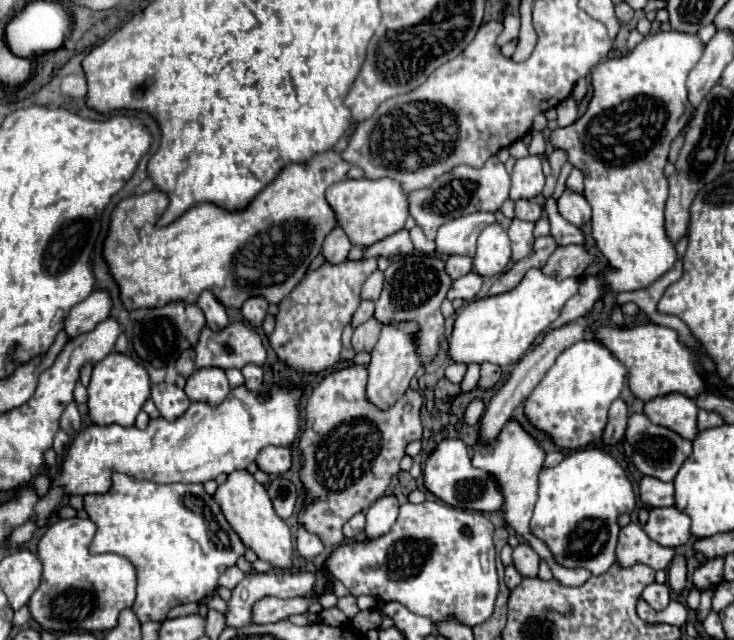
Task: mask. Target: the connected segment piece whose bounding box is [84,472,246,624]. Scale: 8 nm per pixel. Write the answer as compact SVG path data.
M112 472L112 486L106 494L86 494L84 510L88 518L96 524L96 536L90 544L92 554L114 552L132 562L138 580L138 594L132 606L134 614L142 624L162 622L170 608L186 602L198 602L200 598L216 590L220 574L234 566L240 556L244 556L246 546L238 534L226 522L216 500L206 494L202 484L158 484L132 480L126 474Z

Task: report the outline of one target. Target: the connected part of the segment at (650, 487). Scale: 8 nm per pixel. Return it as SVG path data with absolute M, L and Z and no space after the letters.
M644 476L640 480L640 500L648 508L674 506L674 484L672 482L660 482L656 478Z

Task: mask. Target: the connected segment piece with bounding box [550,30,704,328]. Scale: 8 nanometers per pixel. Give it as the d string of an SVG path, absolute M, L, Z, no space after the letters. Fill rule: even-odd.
M676 30L656 32L646 36L630 54L620 58L608 58L594 68L592 74L592 100L574 124L566 128L556 128L550 134L550 144L568 154L568 162L584 174L584 198L592 206L592 236L598 250L608 258L614 272L608 272L608 288L598 288L596 278L584 278L580 290L568 304L552 328L576 320L586 314L596 298L604 292L628 292L640 286L648 286L664 272L668 272L676 262L674 244L668 240L664 230L664 202L668 198L668 180L664 176L664 166L668 160L668 150L672 140L690 122L690 102L686 90L686 74L696 66L704 50L704 44L696 34L684 34Z

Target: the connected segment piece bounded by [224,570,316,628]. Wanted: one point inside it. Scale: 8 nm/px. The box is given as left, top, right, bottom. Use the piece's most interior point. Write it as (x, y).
(254, 587)

